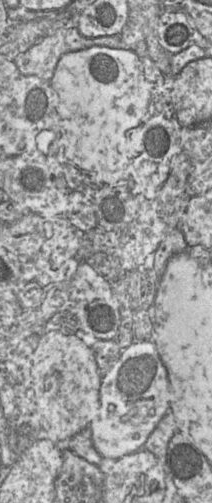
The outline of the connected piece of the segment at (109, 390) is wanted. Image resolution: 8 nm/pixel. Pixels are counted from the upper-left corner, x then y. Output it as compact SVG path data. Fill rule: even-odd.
M149 339L134 341L121 350L119 358L106 373L102 373L100 387L100 408L90 423L92 441L97 452L104 459L119 459L140 450L150 434L166 413L170 412L170 385L168 372L164 366L155 343Z

